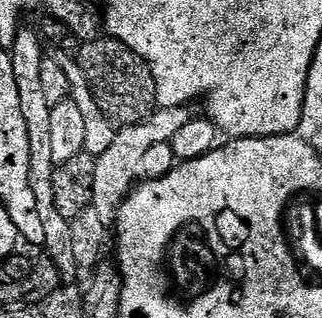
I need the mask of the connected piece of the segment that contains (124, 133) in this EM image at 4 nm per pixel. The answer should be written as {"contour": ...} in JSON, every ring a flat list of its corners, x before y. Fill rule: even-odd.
{"contour":[[190,106,159,107,145,121,141,121,137,125,119,127,114,132,113,145,109,145,109,149,105,149,105,153,101,153,95,160,91,207,99,214,100,223,111,225,116,222,121,205,131,194,140,178,142,162,144,156,147,156,148,150,153,145,170,143,181,125,189,125,189,121,193,118,191,110]]}

